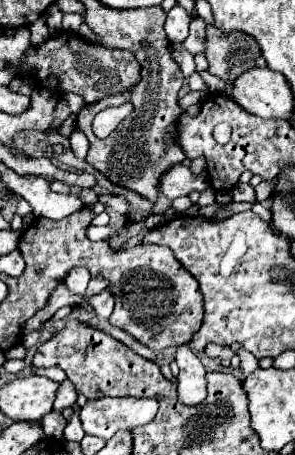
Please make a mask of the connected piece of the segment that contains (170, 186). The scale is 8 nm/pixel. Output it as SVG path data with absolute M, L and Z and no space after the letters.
M177 163L173 167L169 167L157 183L157 191L161 195L165 195L167 199L177 199L183 195L189 195L191 191L203 191L205 187L209 187L207 175L193 175L189 167Z

